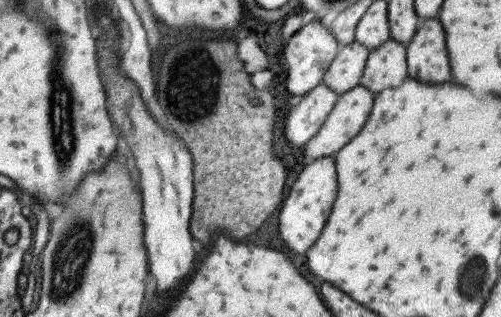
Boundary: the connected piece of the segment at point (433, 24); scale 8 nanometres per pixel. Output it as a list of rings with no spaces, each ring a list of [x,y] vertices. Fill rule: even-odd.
[[[436,16],[422,20],[405,45],[407,77],[423,83],[449,80],[445,33]]]

